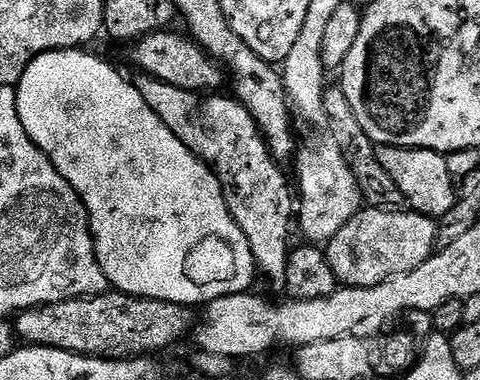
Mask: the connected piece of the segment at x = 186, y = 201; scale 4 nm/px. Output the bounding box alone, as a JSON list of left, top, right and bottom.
[16,49,256,305]

